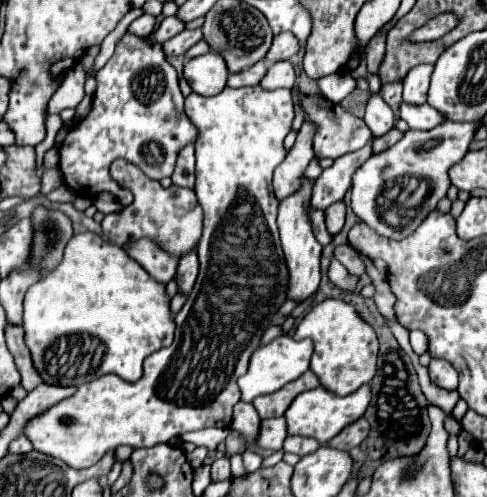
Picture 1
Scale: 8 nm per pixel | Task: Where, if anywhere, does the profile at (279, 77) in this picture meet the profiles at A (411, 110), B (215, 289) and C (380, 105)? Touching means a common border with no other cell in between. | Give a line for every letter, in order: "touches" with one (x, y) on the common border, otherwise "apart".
A: apart
B: touches (274, 88)
C: apart

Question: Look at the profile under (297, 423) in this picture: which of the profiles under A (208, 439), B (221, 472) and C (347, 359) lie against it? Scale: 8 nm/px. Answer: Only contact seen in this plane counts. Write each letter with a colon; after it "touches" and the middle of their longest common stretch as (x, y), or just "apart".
A: apart
B: apart
C: touches (340, 394)

